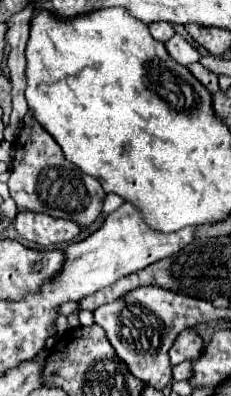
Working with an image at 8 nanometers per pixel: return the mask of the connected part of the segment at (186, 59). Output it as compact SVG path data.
M174 35L174 37L166 43L166 49L168 49L170 57L172 57L174 61L178 61L180 65L190 65L190 63L202 59L202 53L200 53L196 47L192 47L192 45L190 45L184 37L180 37L180 35Z

